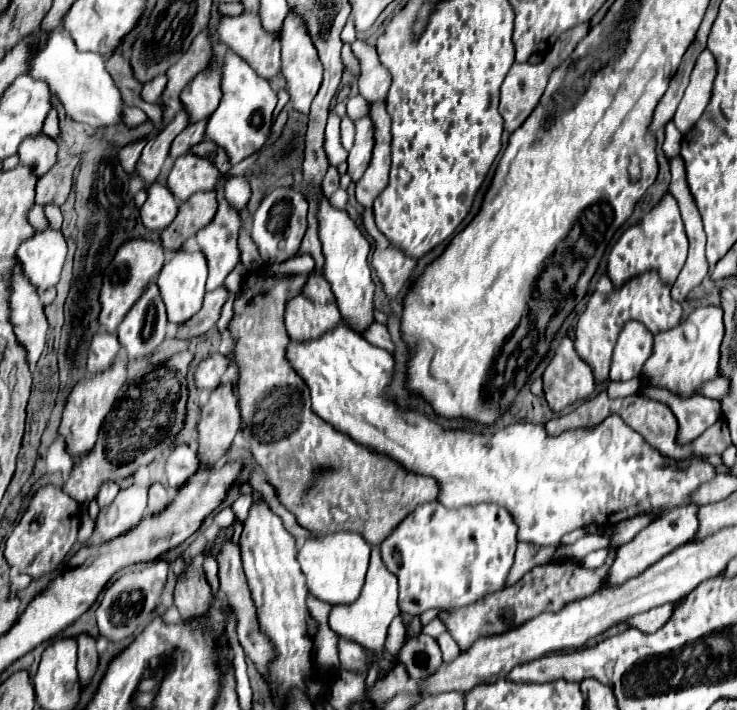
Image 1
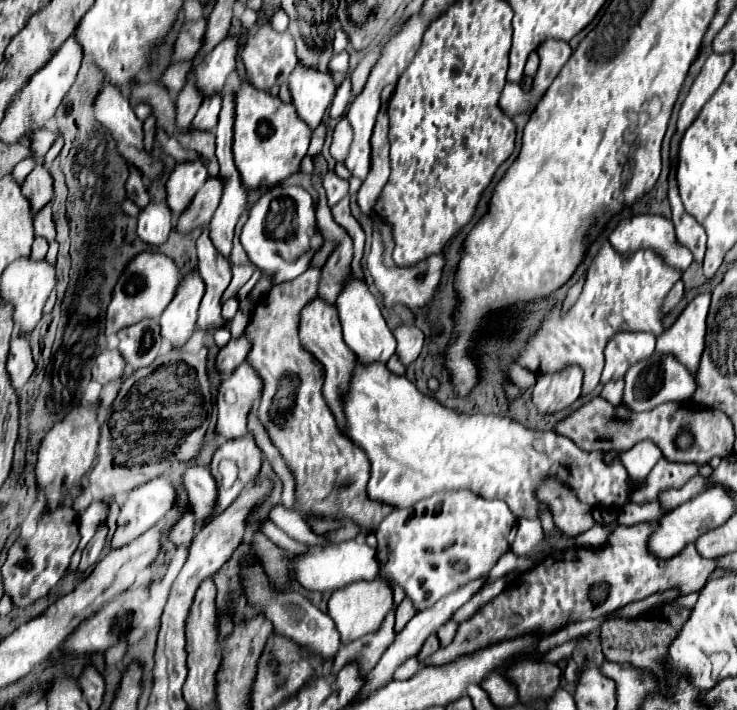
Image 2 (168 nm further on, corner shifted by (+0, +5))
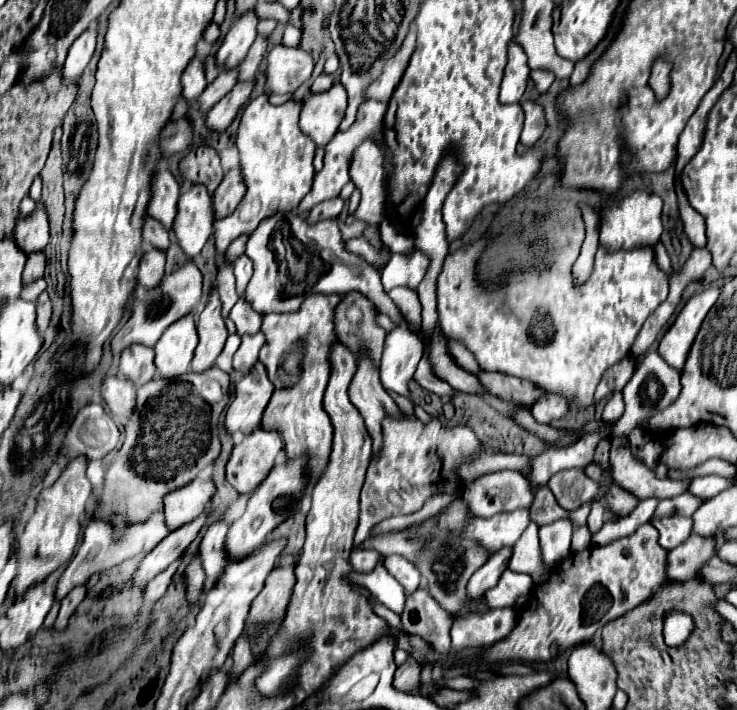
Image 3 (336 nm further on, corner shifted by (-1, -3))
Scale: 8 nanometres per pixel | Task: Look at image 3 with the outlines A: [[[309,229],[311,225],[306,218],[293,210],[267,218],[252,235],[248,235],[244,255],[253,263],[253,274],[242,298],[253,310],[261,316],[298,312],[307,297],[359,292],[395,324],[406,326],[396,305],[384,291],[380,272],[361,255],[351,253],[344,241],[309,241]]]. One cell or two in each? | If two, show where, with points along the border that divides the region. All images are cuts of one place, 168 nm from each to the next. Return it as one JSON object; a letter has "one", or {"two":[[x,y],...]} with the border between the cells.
{"A":"one"}

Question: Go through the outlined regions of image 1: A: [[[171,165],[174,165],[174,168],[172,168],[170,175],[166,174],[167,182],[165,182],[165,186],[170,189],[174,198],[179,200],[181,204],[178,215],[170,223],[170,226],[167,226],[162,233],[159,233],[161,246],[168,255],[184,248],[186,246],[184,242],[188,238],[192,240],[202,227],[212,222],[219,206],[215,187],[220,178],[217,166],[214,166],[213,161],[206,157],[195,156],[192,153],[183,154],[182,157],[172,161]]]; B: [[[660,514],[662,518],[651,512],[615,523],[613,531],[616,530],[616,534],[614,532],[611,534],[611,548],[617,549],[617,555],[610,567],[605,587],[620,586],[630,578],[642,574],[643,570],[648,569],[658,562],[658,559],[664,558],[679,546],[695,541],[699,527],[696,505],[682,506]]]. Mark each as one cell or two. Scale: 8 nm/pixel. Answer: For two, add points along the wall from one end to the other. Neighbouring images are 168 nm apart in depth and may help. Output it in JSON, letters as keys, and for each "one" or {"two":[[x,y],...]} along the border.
{"A":{"two":[[214,189],[198,191],[180,202]]},"B":{"two":[[656,515],[648,525],[629,541],[616,548]]}}

